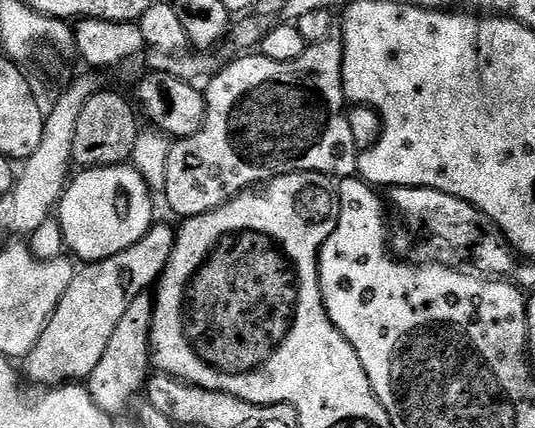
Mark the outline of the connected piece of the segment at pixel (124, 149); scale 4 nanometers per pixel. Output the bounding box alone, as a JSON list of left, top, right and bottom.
[72,89,142,168]

